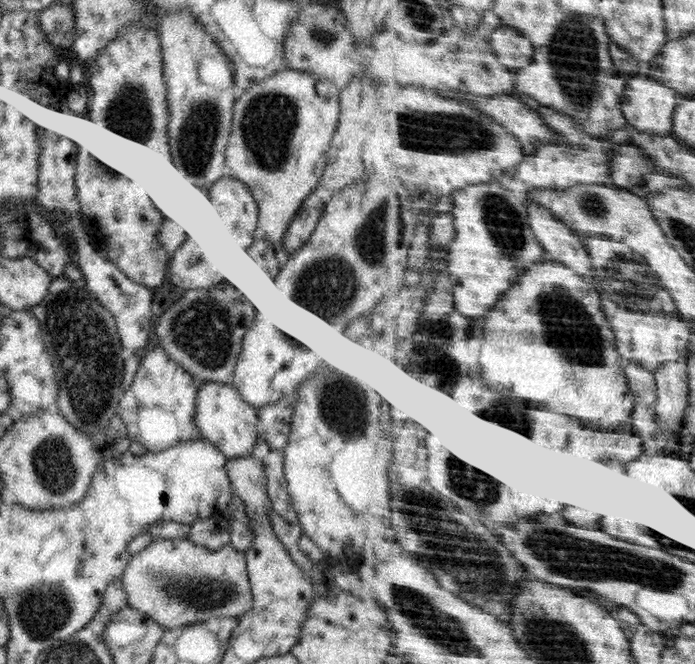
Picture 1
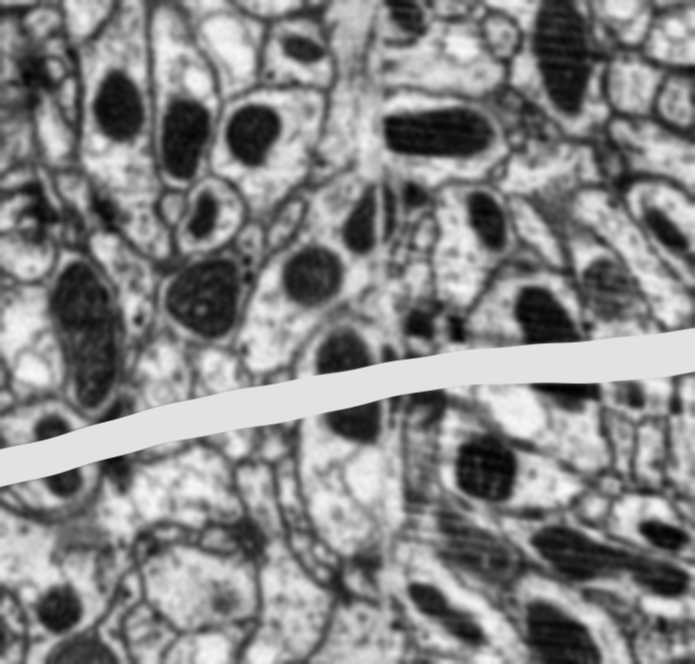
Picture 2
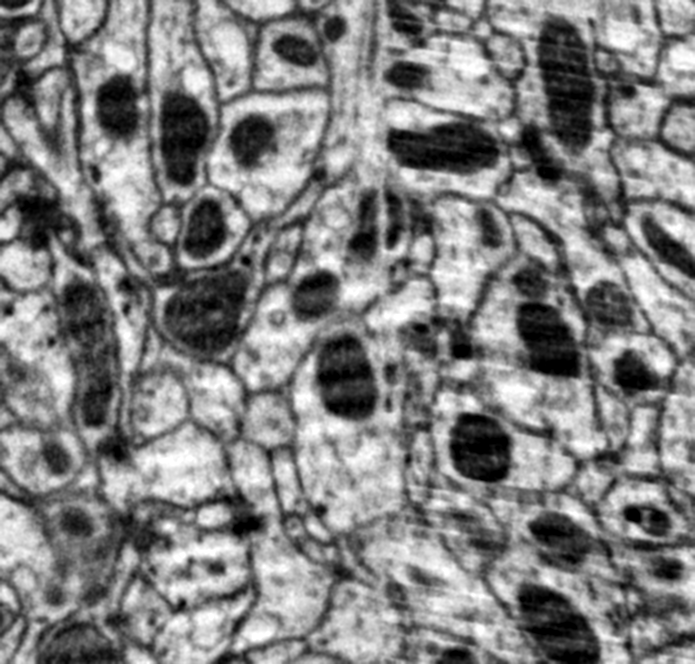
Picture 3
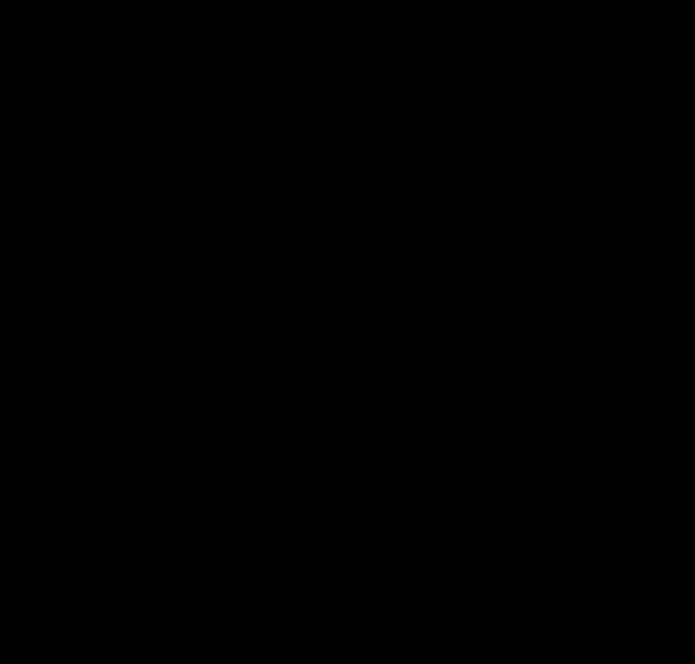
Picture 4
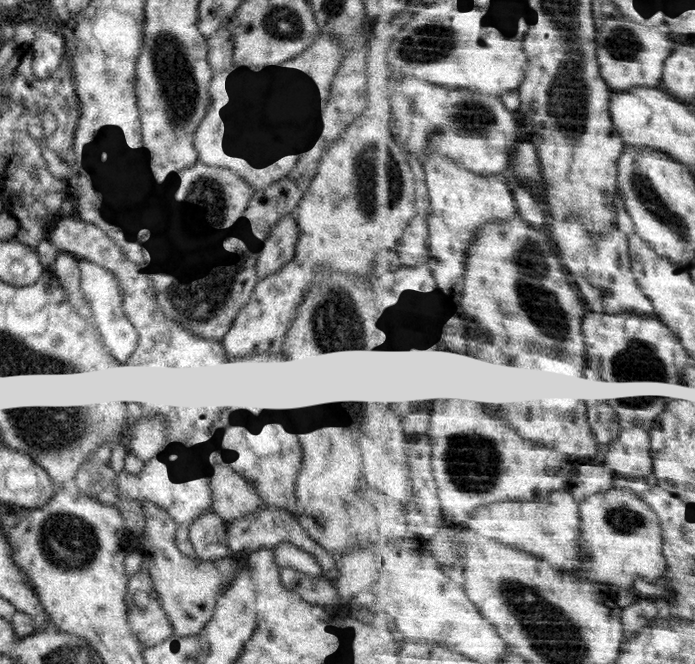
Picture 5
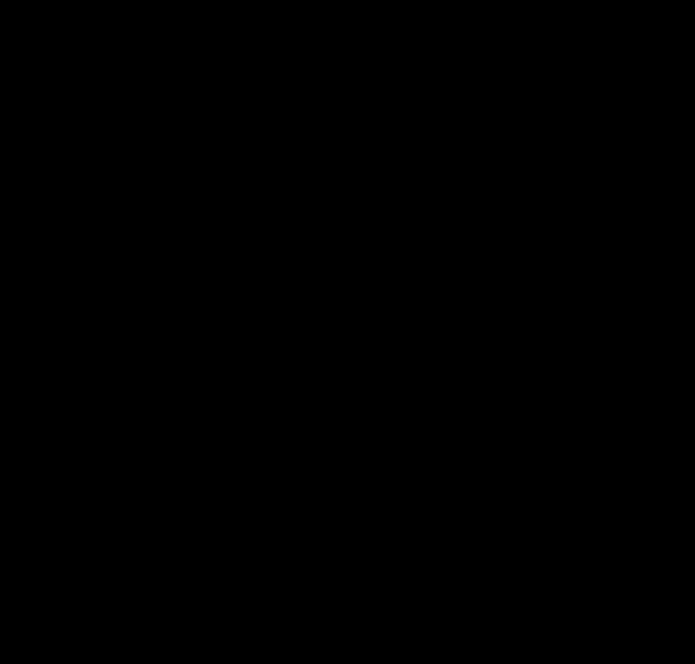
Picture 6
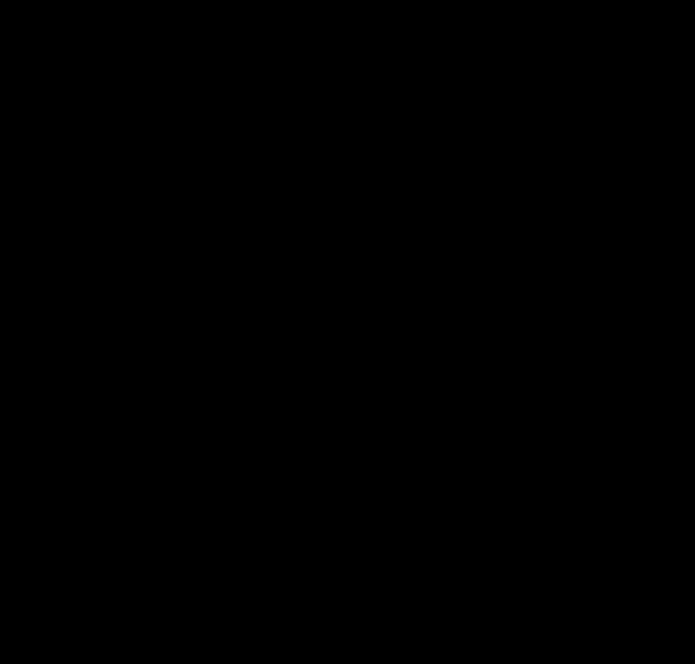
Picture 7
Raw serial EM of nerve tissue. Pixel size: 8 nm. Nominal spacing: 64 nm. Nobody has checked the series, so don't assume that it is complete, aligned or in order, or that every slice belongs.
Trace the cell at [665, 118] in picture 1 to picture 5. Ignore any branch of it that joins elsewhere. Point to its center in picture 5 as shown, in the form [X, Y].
[629, 54]

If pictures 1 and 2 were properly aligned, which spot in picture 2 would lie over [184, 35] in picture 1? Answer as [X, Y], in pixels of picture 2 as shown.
[173, 45]

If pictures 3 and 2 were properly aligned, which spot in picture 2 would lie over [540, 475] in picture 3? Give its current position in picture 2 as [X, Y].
[543, 491]

